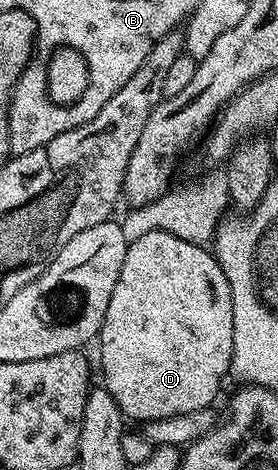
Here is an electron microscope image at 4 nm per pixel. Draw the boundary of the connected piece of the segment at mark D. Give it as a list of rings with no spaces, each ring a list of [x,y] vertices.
[[[145,233],[145,237],[137,237],[137,241],[128,243],[125,253],[125,265],[121,265],[121,277],[117,277],[117,285],[113,285],[113,297],[109,297],[109,309],[105,309],[105,321],[97,336],[99,343],[99,363],[103,366],[102,386],[113,393],[113,401],[122,409],[128,420],[139,419],[140,422],[157,420],[161,417],[177,417],[177,413],[193,413],[193,409],[205,409],[212,406],[219,395],[219,386],[223,378],[228,378],[233,357],[233,297],[229,289],[229,281],[221,269],[218,259],[207,247],[198,247],[189,241],[181,241],[181,237],[173,237],[173,233]]]

